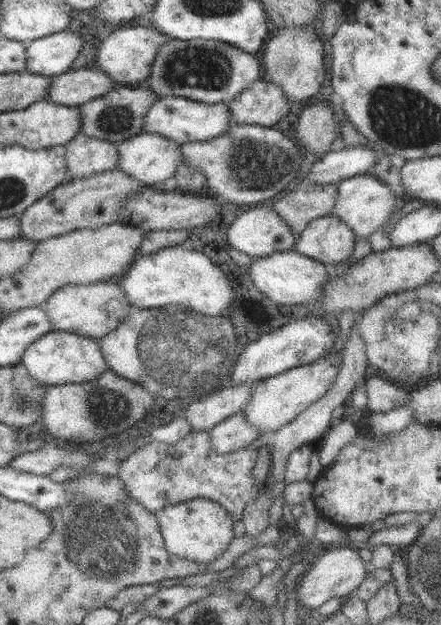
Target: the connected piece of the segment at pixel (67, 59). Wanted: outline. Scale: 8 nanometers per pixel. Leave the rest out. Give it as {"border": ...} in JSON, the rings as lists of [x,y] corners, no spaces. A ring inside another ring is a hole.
{"border":[[[62,30],[28,43],[25,69],[48,77],[62,75],[72,69],[72,61],[82,49],[82,37]]]}

